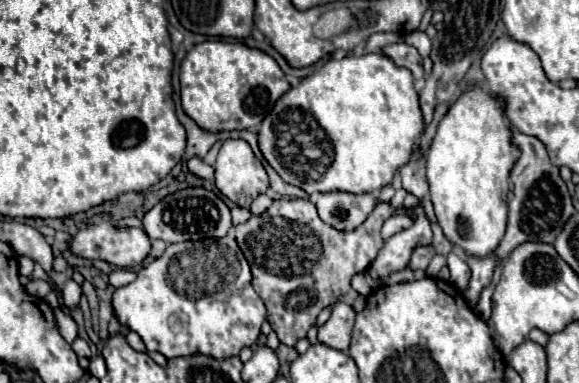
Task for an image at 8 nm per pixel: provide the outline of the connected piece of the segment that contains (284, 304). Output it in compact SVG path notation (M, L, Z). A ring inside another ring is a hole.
M280 198L280 200L274 200L264 214L252 216L246 224L236 226L238 246L242 248L252 268L252 276L254 276L252 286L262 298L262 302L266 304L268 322L272 330L278 334L278 340L282 344L296 346L300 338L306 338L306 332L314 324L320 310L324 310L326 306L334 306L342 294L348 294L352 276L364 272L370 266L370 262L376 258L376 254L382 250L384 240L380 236L380 230L382 230L382 224L392 216L392 212L394 210L390 208L390 204L376 204L376 210L372 210L372 214L356 230L348 232L348 230L336 230L324 224L316 214L314 204L310 204L308 200Z

